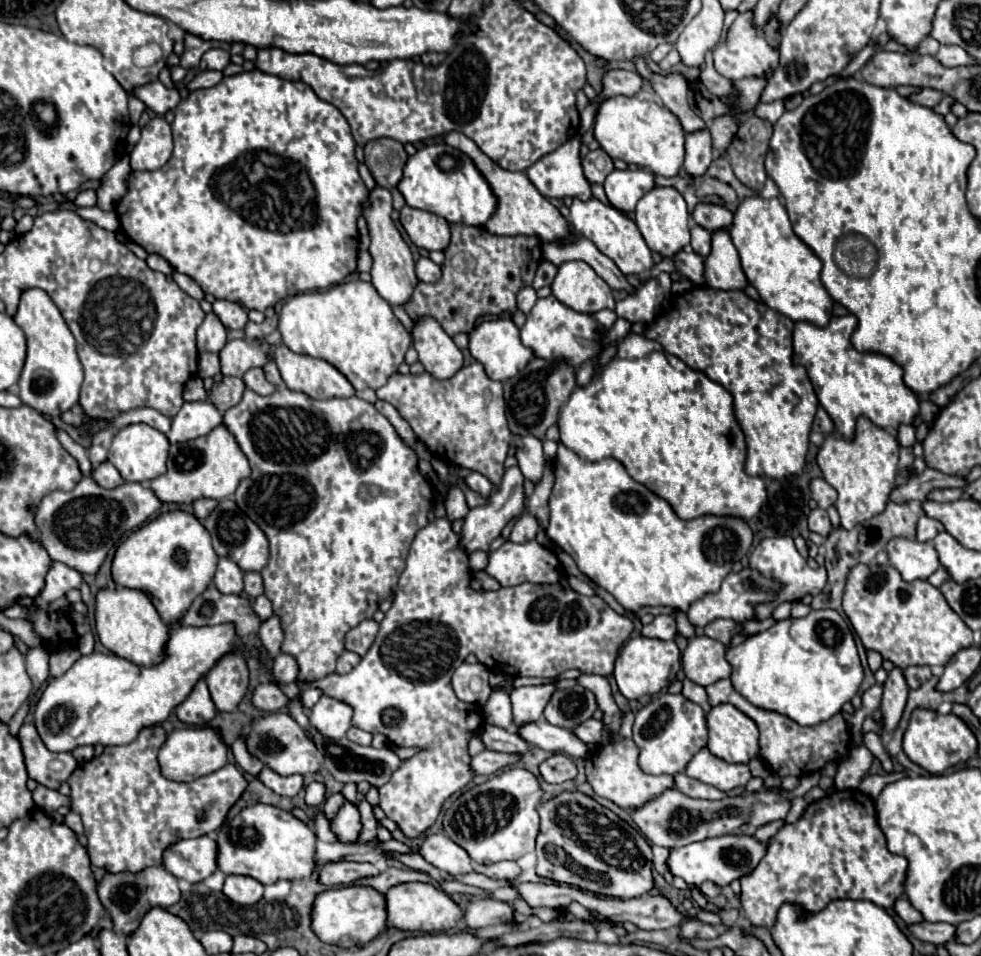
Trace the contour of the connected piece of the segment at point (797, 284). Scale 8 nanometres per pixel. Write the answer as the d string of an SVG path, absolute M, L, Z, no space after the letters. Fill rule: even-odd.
M758 195L744 199L734 213L734 223L728 233L738 249L748 281L770 309L790 317L792 321L808 321L818 327L828 325L834 301L820 281L822 261L792 231L792 223L780 199L764 201Z

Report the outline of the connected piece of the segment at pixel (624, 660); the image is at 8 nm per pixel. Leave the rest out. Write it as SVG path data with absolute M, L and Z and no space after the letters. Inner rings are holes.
M632 637L624 643L624 647L618 653L614 677L620 687L620 693L626 699L640 699L642 695L650 693L656 695L664 687L668 687L670 673L674 665L679 665L681 652L674 641L660 641L660 639L646 639L646 637Z

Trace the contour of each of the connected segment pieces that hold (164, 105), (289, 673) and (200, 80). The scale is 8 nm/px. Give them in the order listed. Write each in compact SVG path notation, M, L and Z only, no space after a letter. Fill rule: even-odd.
M150 81L146 85L134 87L132 95L148 105L156 115L164 115L180 103L180 93L176 89L164 87L160 81Z
M280 653L274 661L274 667L272 667L272 677L276 681L282 681L282 683L292 683L296 681L298 677L298 663L294 661L292 655L288 653Z
M202 71L202 73L198 73L186 87L188 87L190 91L196 91L198 87L200 87L200 89L204 89L204 87L212 87L212 85L218 83L222 77L224 77L222 71Z

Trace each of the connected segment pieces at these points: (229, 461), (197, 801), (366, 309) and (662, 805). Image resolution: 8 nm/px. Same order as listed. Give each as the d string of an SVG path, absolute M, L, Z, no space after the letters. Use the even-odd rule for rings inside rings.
M222 423L216 429L212 429L208 435L196 437L186 443L170 445L168 471L152 479L150 489L164 503L192 503L202 497L220 501L224 497L232 497L234 489L248 475L250 475L250 465L246 461L246 455L242 453L242 449L238 449L234 435Z
M160 725L144 727L132 743L120 747L106 747L102 755L94 757L84 765L78 765L78 769L70 775L68 779L70 811L76 811L82 817L84 835L88 839L86 851L94 867L106 869L110 873L120 873L120 871L138 873L144 867L162 865L162 851L170 843L216 831L226 819L230 807L244 793L246 779L234 765L224 765L222 769L210 773L208 777L196 779L192 783L174 783L162 777L156 761L156 751L162 747L164 741L166 741L166 731Z
M364 281L338 283L326 291L312 291L312 293L300 293L290 297L280 311L278 331L282 335L284 345L290 351L330 361L330 365L334 365L358 391L366 387L372 389L382 387L388 381L388 377L396 373L398 365L404 361L404 353L412 343L408 331L394 317L390 303L378 297L378 291L374 289L372 283L364 283Z
M666 789L662 795L650 799L646 805L632 809L630 817L638 825L638 829L642 831L648 843L676 849L676 847L684 847L696 841L710 839L710 837L728 835L746 823L750 829L758 829L776 819L786 819L790 807L792 807L792 801L786 799L782 791L778 789L764 789L764 791L738 795L738 797L724 797L720 801L692 799L680 793L678 789Z

